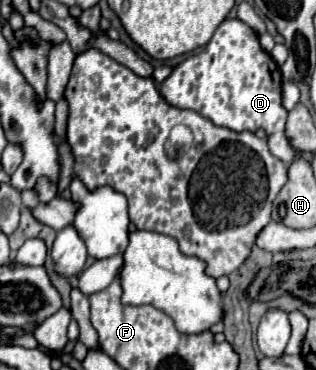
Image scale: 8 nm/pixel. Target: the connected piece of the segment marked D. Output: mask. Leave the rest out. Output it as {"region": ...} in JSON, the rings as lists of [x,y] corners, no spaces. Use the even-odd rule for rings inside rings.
{"region":[[[226,19],[214,33],[214,37],[210,39],[210,43],[200,51],[190,55],[188,59],[184,59],[182,63],[178,63],[174,67],[174,71],[170,73],[170,77],[166,77],[160,87],[158,87],[160,95],[174,107],[180,109],[192,109],[198,111],[200,115],[208,117],[214,125],[220,127],[228,127],[232,131],[258,131],[264,129],[268,135],[268,147],[270,153],[278,159],[282,159],[284,163],[290,163],[294,159],[296,153],[300,153],[292,141],[286,135],[286,119],[288,119],[288,111],[282,105],[282,79],[280,79],[280,67],[276,65],[276,61],[260,47],[258,43],[258,35],[242,21],[238,19]]]}

